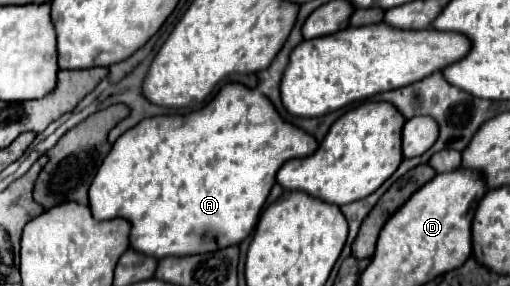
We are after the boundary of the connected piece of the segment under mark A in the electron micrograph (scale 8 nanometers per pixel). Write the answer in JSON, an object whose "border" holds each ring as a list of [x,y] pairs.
{"border":[[[228,83],[224,85],[218,95],[208,103],[204,105],[202,109],[194,111],[194,113],[188,113],[188,115],[158,115],[158,117],[150,117],[150,119],[144,119],[140,121],[136,127],[128,129],[124,135],[120,135],[116,139],[116,143],[112,145],[108,157],[102,161],[90,189],[88,189],[88,201],[90,201],[90,211],[92,211],[92,217],[98,217],[98,221],[102,219],[116,219],[116,217],[124,217],[130,221],[132,229],[130,229],[130,247],[144,253],[144,255],[150,255],[150,257],[156,257],[156,259],[162,259],[162,257],[186,257],[186,255],[196,255],[196,253],[210,253],[210,251],[216,251],[216,249],[226,249],[228,245],[240,245],[256,227],[258,223],[258,215],[270,195],[270,189],[276,181],[276,171],[286,163],[290,161],[292,157],[306,157],[306,155],[312,155],[312,151],[318,149],[318,143],[314,137],[310,137],[308,133],[304,133],[302,129],[296,129],[294,125],[286,123],[278,111],[274,109],[274,105],[264,97],[260,95],[260,91],[254,91],[254,89],[248,89],[244,85],[238,85],[238,83]]]}

